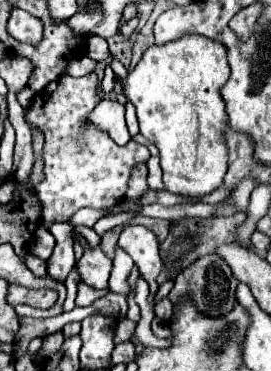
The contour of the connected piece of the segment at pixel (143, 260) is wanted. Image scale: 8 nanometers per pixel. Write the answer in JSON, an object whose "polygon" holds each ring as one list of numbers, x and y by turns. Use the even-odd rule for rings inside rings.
{"polygon":[[128,224,124,226,118,238,118,246,122,246,122,250,126,250,132,256,142,278,148,282,150,287,148,301,154,306,154,297,159,288,156,276,162,270,162,258,158,254,158,240,154,232,140,224]]}

